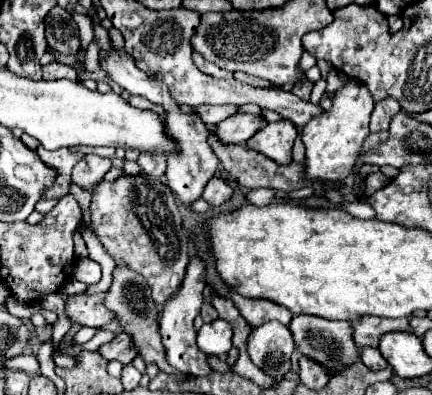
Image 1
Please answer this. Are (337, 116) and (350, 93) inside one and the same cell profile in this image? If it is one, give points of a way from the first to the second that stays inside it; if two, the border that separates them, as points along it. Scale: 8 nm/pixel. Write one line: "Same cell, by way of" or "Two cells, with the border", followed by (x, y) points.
Same cell, by way of (346, 104)

